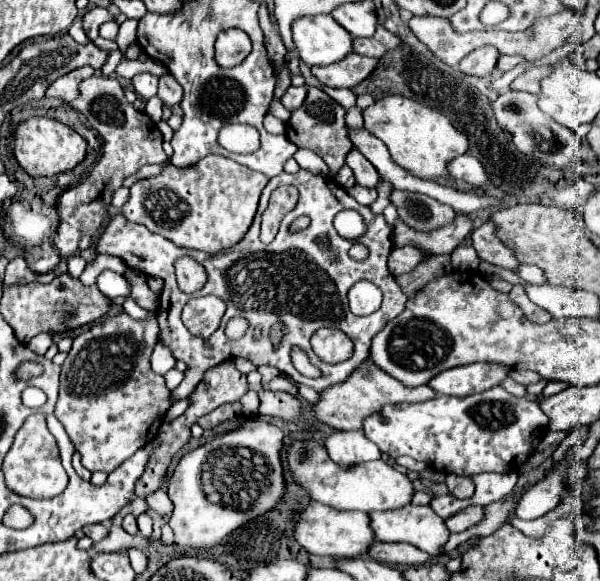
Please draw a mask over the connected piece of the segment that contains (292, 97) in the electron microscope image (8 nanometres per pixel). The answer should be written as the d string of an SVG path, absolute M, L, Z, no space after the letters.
M291 85L291 89L287 89L287 93L281 97L283 107L285 107L287 111L299 109L301 103L305 101L305 97L307 97L307 89L309 89L307 85L303 85L303 87L293 87L293 85Z

